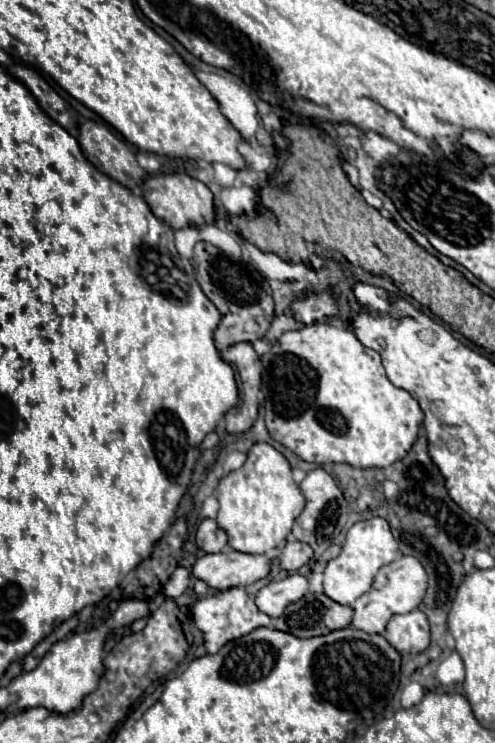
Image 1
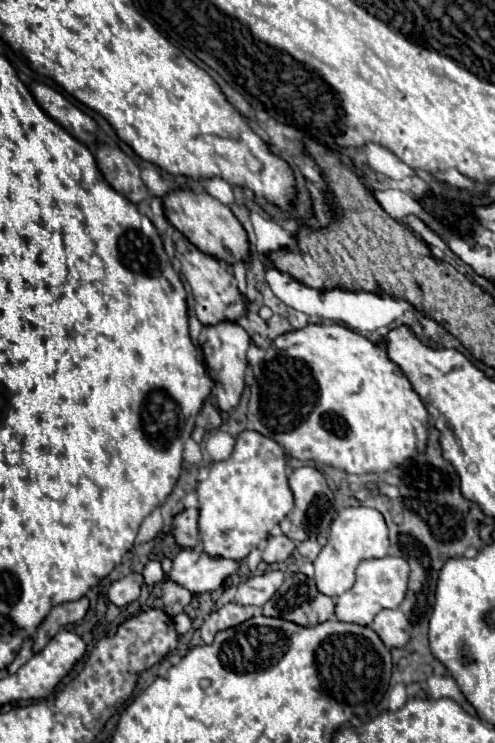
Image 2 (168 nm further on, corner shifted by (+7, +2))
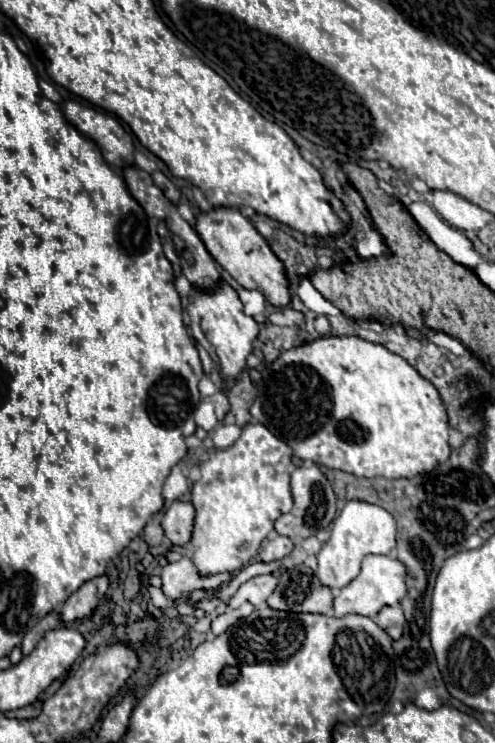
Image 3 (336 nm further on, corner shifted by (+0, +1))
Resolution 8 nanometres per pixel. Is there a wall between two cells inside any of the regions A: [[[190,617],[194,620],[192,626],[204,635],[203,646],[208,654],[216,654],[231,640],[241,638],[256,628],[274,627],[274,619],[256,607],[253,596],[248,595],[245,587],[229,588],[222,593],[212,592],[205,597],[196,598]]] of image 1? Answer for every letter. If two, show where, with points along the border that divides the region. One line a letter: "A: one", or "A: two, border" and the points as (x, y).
A: one

